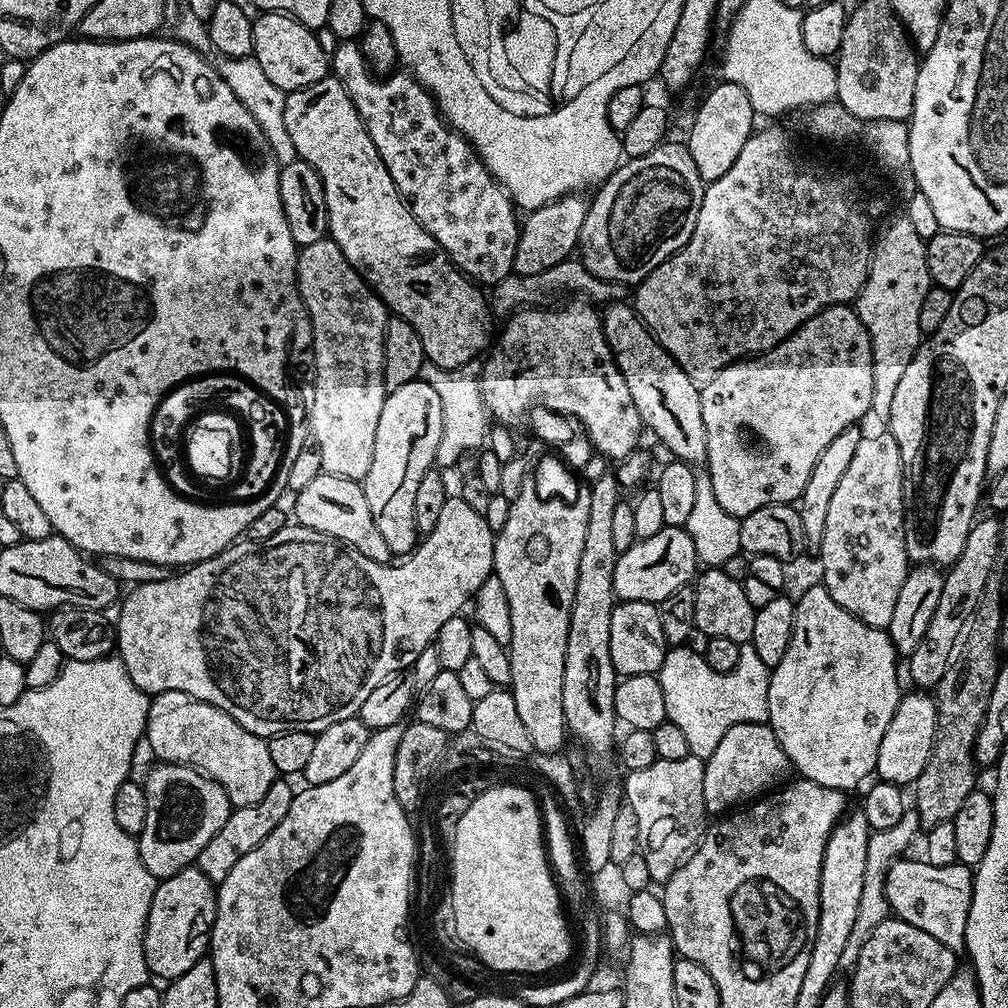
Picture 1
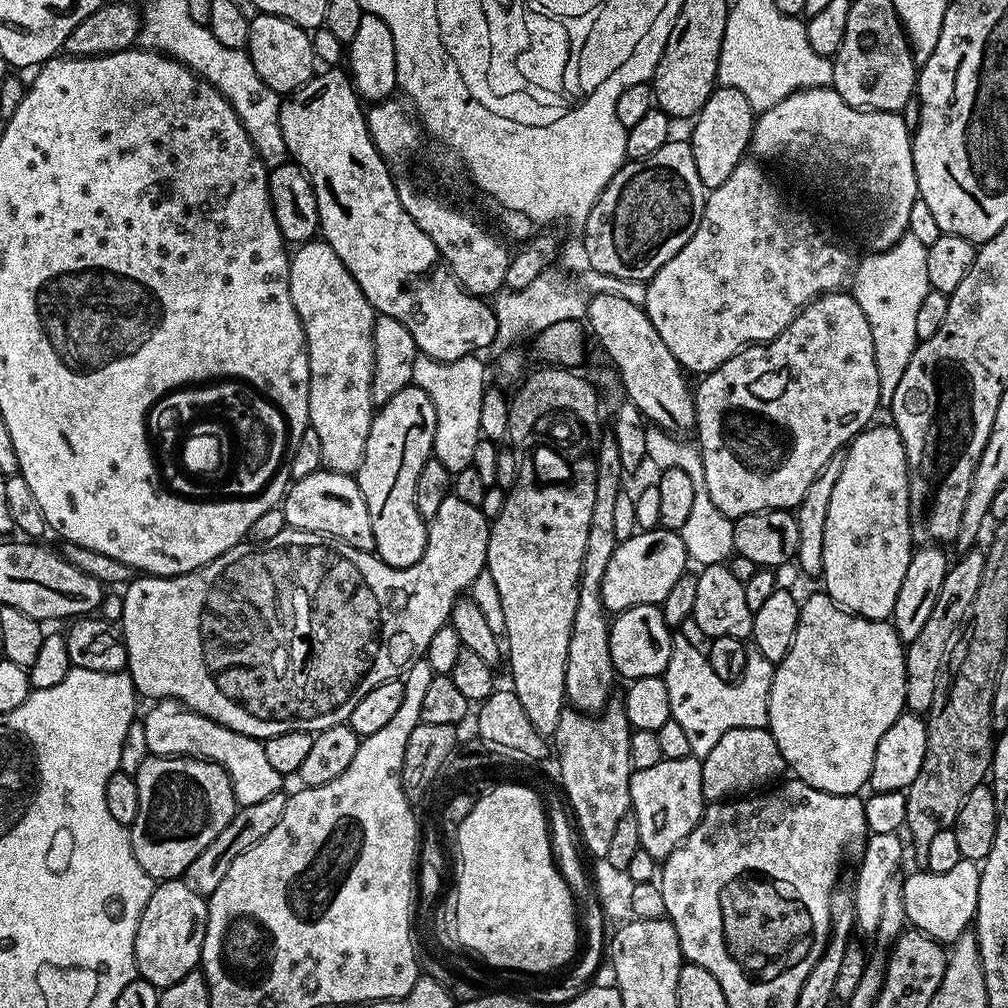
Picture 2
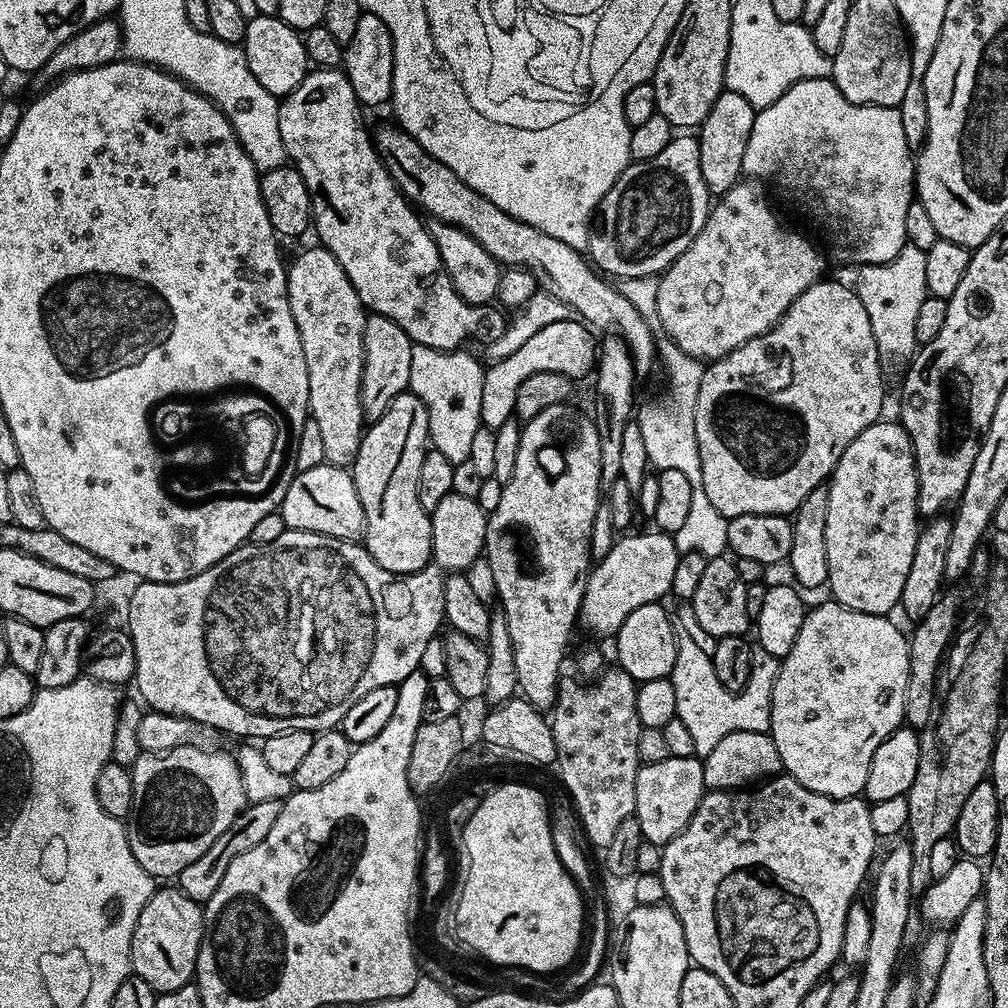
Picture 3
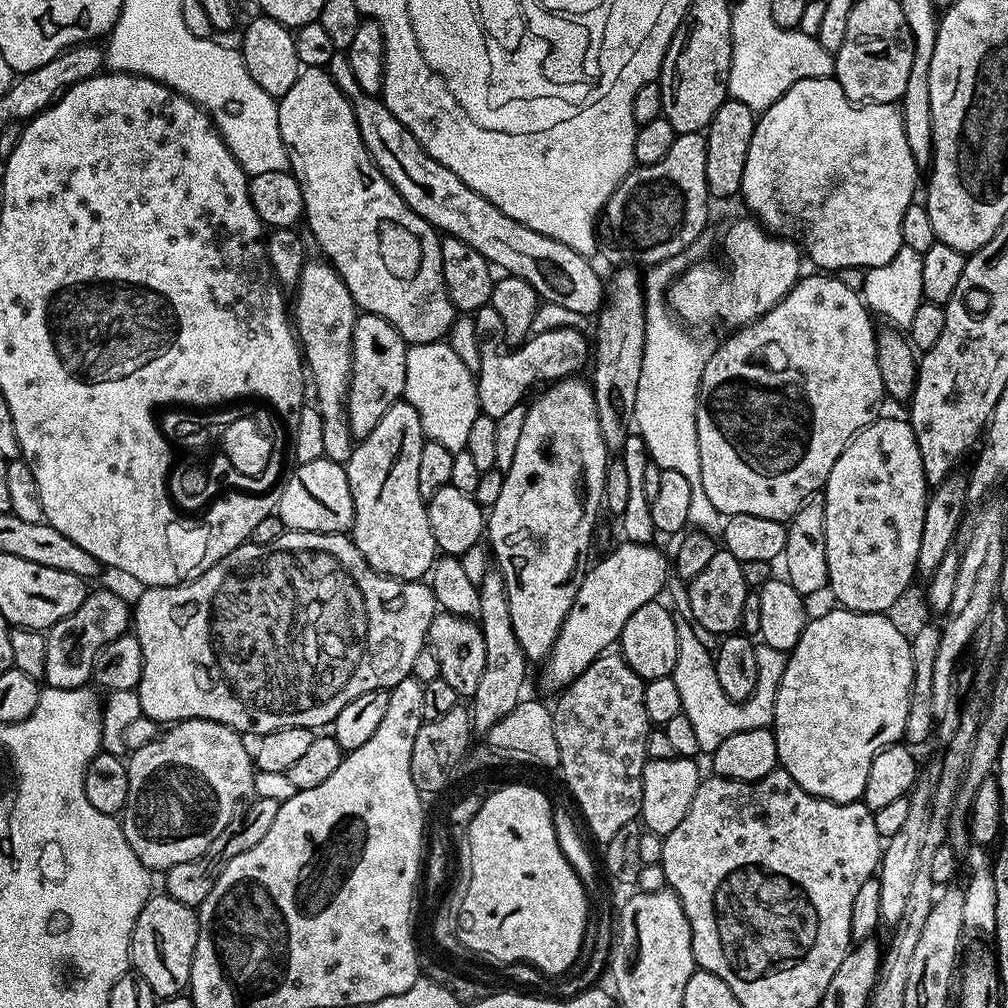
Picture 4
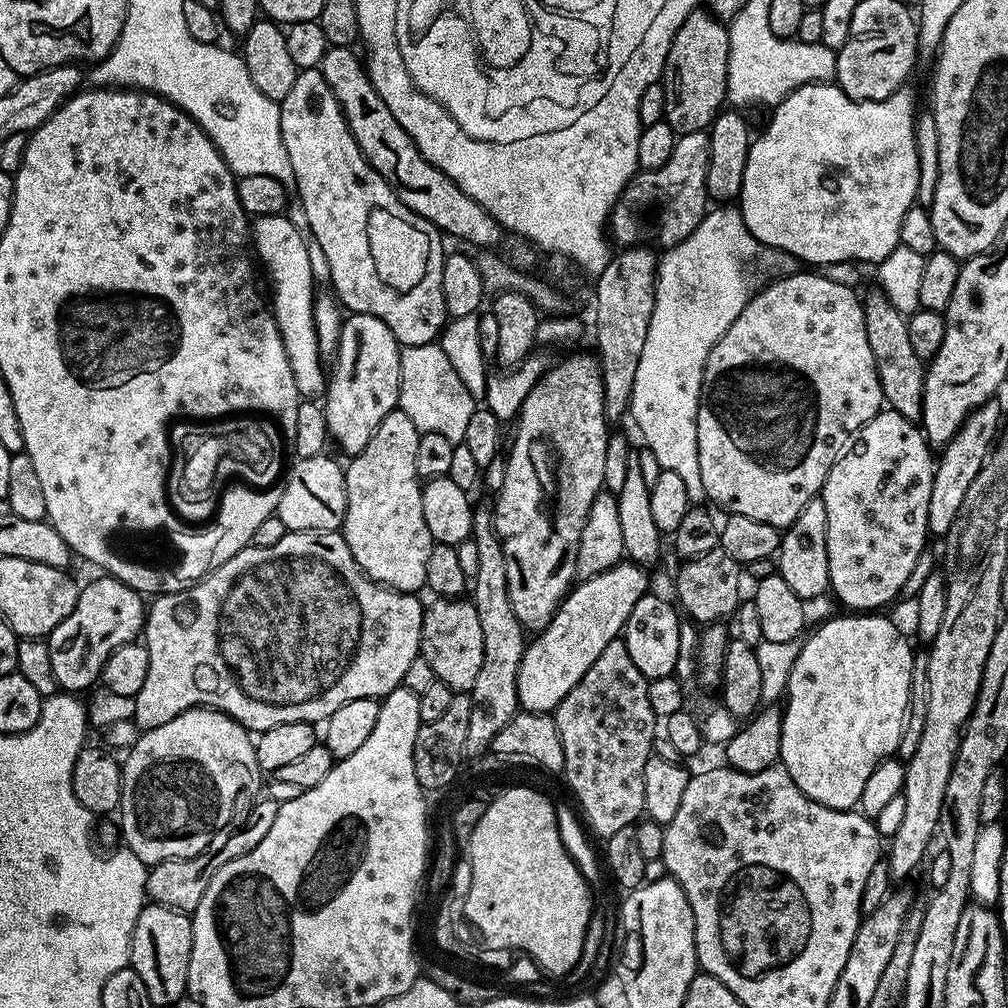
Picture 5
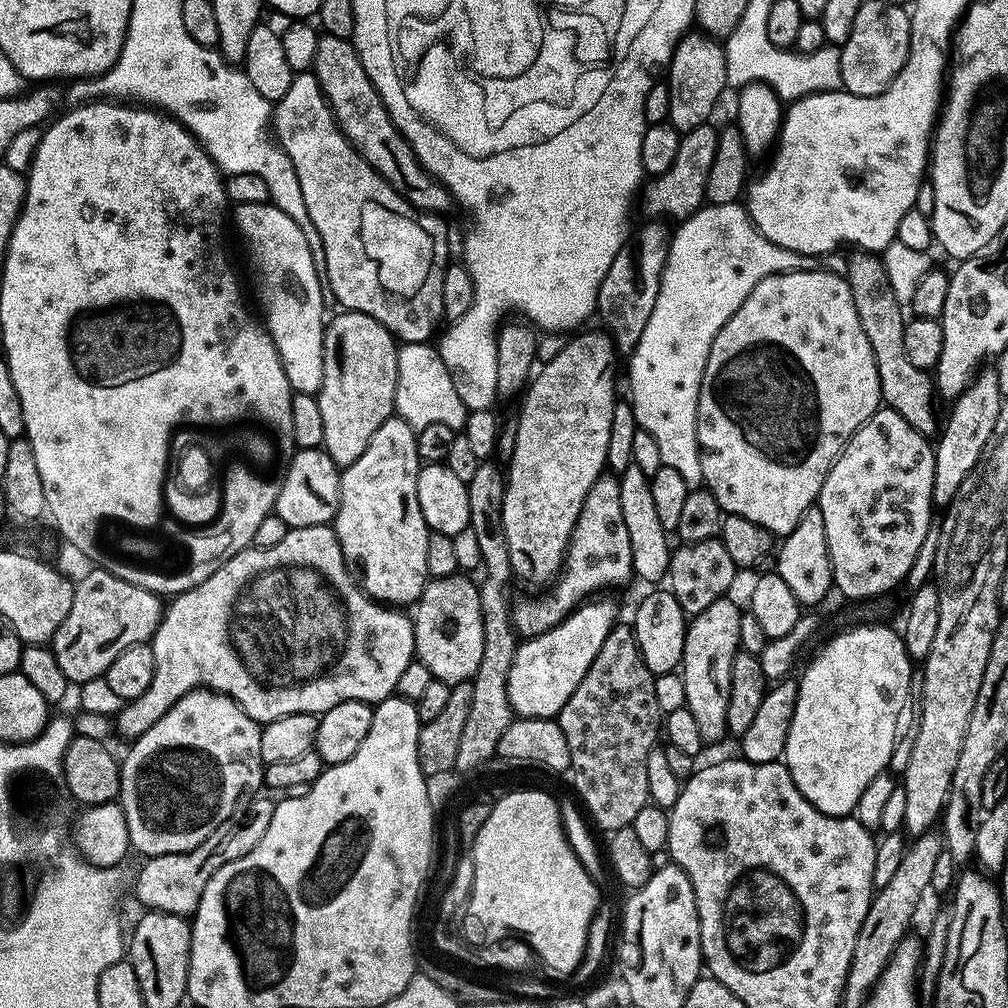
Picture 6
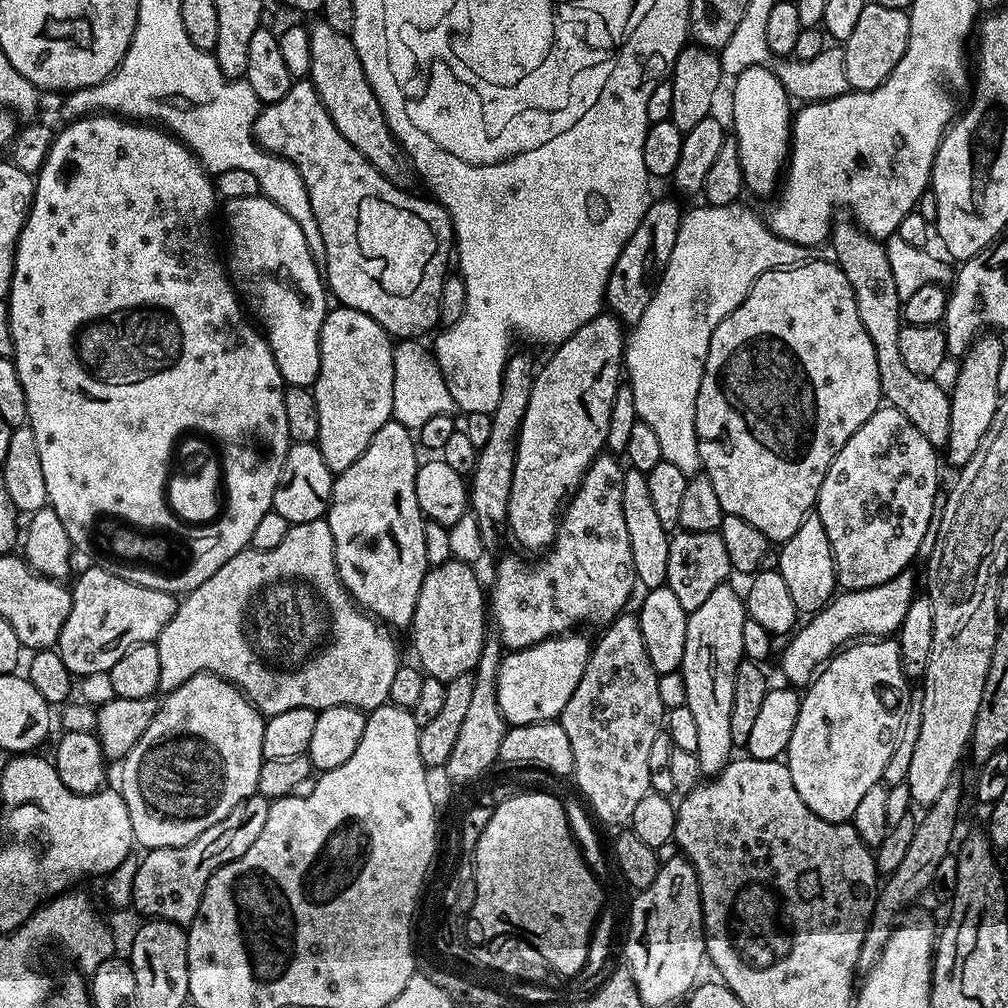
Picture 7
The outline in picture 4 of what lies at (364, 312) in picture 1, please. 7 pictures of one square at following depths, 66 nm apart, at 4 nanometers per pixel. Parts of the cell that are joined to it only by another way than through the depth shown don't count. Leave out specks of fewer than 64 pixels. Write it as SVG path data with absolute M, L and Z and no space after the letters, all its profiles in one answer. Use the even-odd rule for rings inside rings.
M309 259L300 271L295 285L296 316L294 312L294 331L307 371L310 384L316 387L314 406L322 414L322 450L324 459L336 464L347 465L352 456L354 437L348 425L348 387L352 377L352 335L358 309L346 282L323 259Z

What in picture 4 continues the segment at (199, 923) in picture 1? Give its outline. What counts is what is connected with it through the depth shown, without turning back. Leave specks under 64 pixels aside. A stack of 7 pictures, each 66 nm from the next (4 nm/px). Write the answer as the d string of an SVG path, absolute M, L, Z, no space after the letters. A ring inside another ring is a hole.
M153 894L149 896L146 906L142 906L132 931L130 964L135 975L150 982L150 990L157 998L179 996L189 987L199 933L200 918L197 909L166 894Z

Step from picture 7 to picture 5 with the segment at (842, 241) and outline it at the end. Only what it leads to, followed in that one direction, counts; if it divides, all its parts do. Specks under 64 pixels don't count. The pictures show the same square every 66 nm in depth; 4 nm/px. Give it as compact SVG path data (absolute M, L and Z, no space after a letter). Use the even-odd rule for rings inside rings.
M873 290L868 297L865 295L862 303L866 318L866 338L870 338L870 350L874 350L874 362L884 391L884 404L891 411L902 414L902 418L919 421L926 364L918 358L918 354L914 354L914 346L910 346L908 316L899 312L890 298L886 298L886 294L879 290Z

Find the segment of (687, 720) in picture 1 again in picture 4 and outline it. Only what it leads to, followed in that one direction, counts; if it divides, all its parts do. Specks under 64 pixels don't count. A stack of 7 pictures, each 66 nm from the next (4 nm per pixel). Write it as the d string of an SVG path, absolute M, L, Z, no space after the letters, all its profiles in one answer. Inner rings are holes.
M672 612L674 630L678 634L678 662L674 662L671 678L674 686L678 686L678 694L682 698L682 714L690 718L690 723L694 726L694 735L698 737L701 753L710 754L718 746L722 746L722 742L726 742L730 734L742 734L742 730L758 730L771 725L774 702L778 698L778 686L782 682L788 657L773 648L761 651L758 658L758 686L754 686L754 694L750 694L750 698L746 698L741 704L734 702L726 698L722 686L718 686L713 653L710 648L708 652L707 646L700 641L701 633L695 623L681 612Z

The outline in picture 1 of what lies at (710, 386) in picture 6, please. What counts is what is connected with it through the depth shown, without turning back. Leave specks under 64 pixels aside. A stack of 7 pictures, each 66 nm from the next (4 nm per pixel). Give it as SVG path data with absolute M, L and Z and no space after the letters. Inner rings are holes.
M848 304L823 308L778 346L755 358L737 360L714 374L700 388L700 401L702 422L706 422L706 471L722 510L739 518L758 510L758 506L799 501L822 450L842 430L859 425L859 420L871 413L873 398L870 334L855 307Z

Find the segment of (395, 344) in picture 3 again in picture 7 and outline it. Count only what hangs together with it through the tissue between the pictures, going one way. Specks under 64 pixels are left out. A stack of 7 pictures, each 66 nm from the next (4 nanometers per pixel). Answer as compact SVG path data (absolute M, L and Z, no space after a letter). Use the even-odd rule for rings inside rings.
M336 306L329 311L322 322L320 331L320 369L312 385L314 402L318 406L318 434L314 441L320 449L326 466L333 474L346 471L370 446L370 438L382 430L387 420L393 419L394 406L394 347L393 337L374 318L353 308Z

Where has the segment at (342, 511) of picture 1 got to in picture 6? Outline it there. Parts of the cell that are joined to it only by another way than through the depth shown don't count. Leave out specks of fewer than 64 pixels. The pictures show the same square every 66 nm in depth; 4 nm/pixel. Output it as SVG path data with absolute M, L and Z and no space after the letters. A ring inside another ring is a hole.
M323 447L302 448L293 452L288 467L282 472L275 516L282 518L282 522L286 522L289 528L331 525L336 519L340 501L340 473L341 469L330 459Z

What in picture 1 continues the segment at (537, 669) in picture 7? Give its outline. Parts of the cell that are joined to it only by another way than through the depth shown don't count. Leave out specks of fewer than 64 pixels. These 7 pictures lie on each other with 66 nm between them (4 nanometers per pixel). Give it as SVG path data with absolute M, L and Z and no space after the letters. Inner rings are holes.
M665 526L658 530L658 534L645 540L637 540L625 552L617 555L614 566L614 596L617 601L646 602L658 606L666 598L670 598L674 590L685 587L697 572L694 538L690 538L684 527Z

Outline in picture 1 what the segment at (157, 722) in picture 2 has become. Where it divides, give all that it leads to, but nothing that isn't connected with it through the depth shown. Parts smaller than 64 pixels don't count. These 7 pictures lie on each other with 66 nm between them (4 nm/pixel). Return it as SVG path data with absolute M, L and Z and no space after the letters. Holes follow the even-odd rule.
M178 690L169 692L157 692L151 697L148 705L148 721L144 727L146 748L153 752L157 761L165 764L184 764L188 768L197 768L203 776L209 776L214 782L226 790L229 802L235 807L250 806L270 790L270 786L278 779L278 773L274 761L270 758L268 741L263 736L250 734L230 714L210 706L206 702L196 700L190 694L182 694Z

